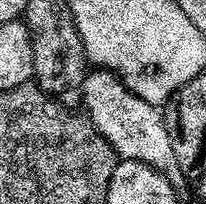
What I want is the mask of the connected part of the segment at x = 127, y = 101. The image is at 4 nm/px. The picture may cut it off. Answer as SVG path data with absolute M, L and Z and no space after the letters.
M103 68L89 69L88 75L84 77L82 106L87 118L94 124L94 128L112 145L112 151L117 156L121 159L138 160L142 164L154 167L167 176L172 186L180 188L183 187L182 184L185 185L184 173L178 168L178 160L174 160L174 147L170 144L170 132L164 123L163 113L153 103L142 100L134 92L130 92L130 88L126 88L112 71Z

